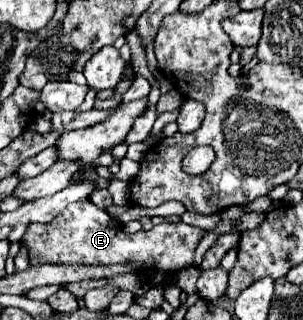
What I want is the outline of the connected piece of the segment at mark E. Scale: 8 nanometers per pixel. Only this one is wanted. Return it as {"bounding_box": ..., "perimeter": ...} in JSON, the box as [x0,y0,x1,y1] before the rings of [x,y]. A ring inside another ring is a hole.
{"bounding_box":[23,199,203,273],"perimeter":[[[89,199],[67,205],[51,223],[33,223],[23,235],[23,243],[29,247],[31,265],[39,263],[83,263],[83,265],[109,265],[109,263],[135,263],[143,271],[173,273],[179,267],[193,263],[193,253],[203,237],[203,229],[187,223],[161,223],[151,231],[139,231],[127,235],[123,225],[109,217],[103,209],[95,207]]]}

